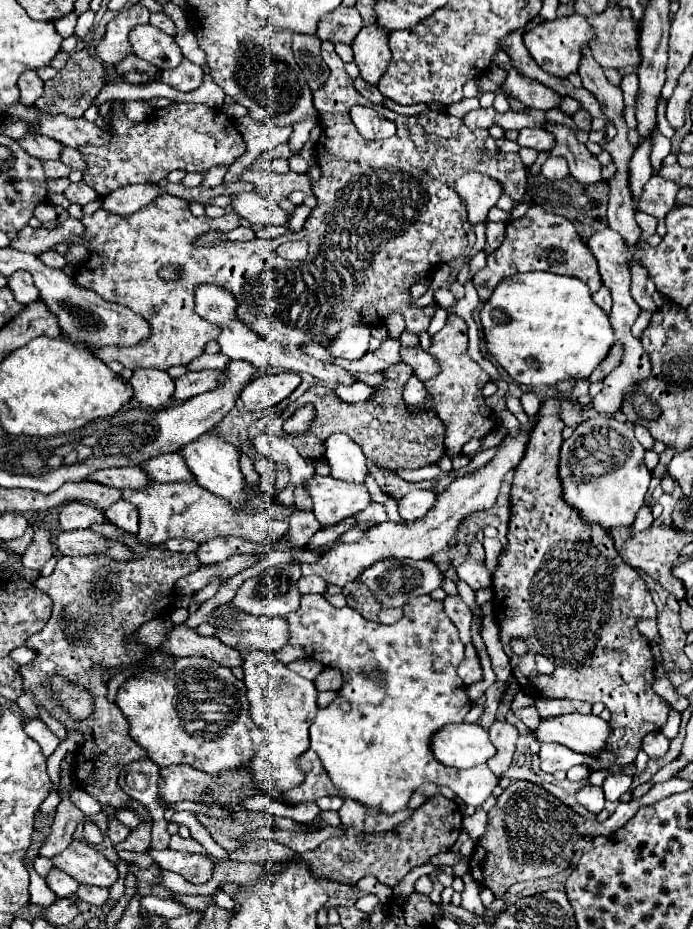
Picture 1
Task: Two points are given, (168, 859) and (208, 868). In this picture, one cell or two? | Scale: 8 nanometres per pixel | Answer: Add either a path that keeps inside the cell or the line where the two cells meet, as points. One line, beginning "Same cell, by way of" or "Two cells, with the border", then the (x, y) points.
Same cell, by way of (188, 863)

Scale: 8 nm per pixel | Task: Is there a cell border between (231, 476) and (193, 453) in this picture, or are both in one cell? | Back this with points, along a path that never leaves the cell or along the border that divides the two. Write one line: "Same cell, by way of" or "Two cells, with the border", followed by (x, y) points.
Same cell, by way of (228, 470), (201, 461)

